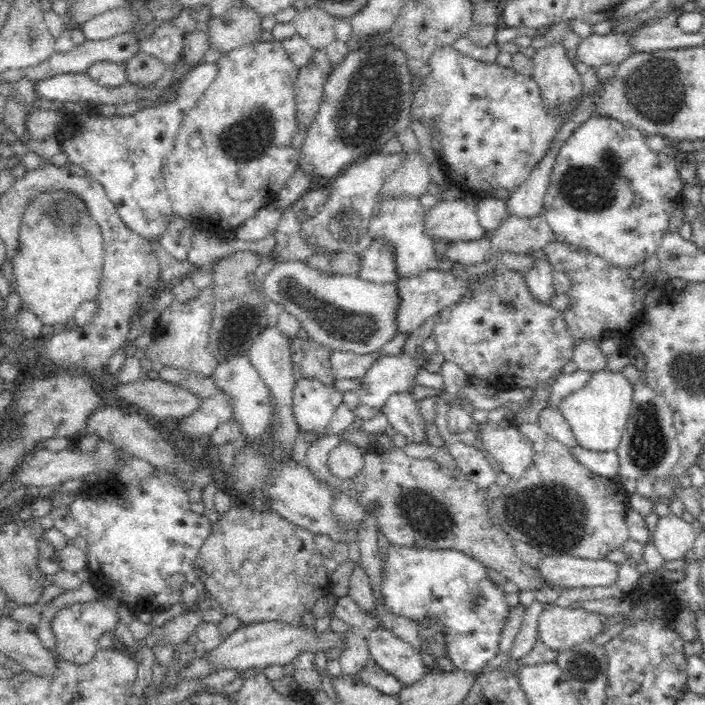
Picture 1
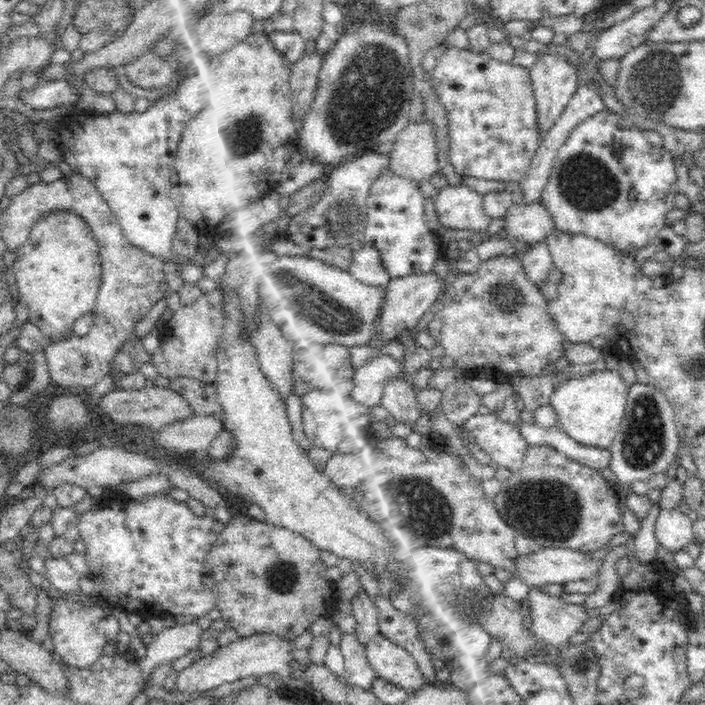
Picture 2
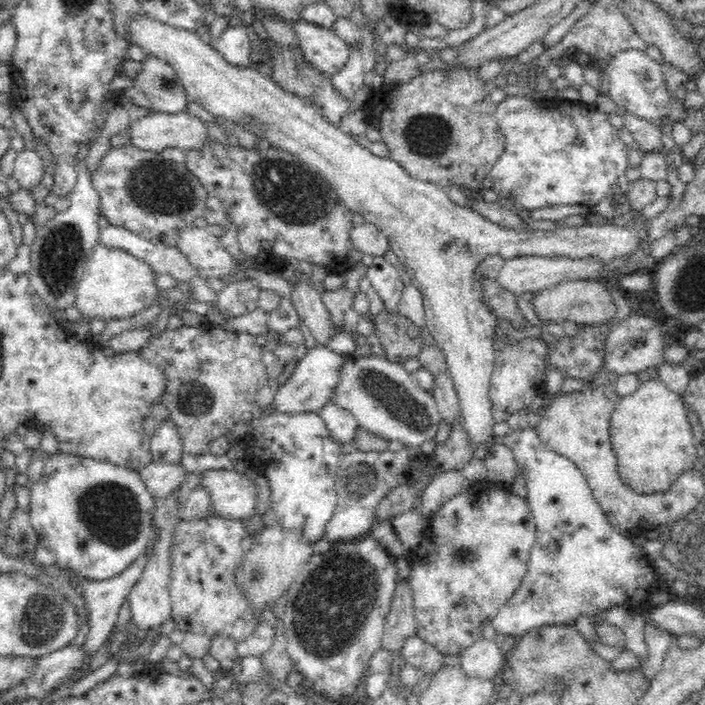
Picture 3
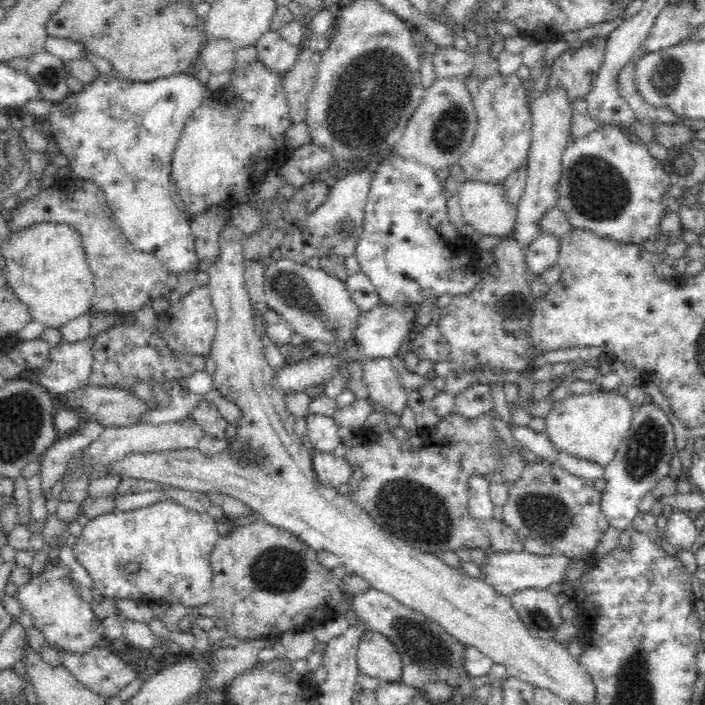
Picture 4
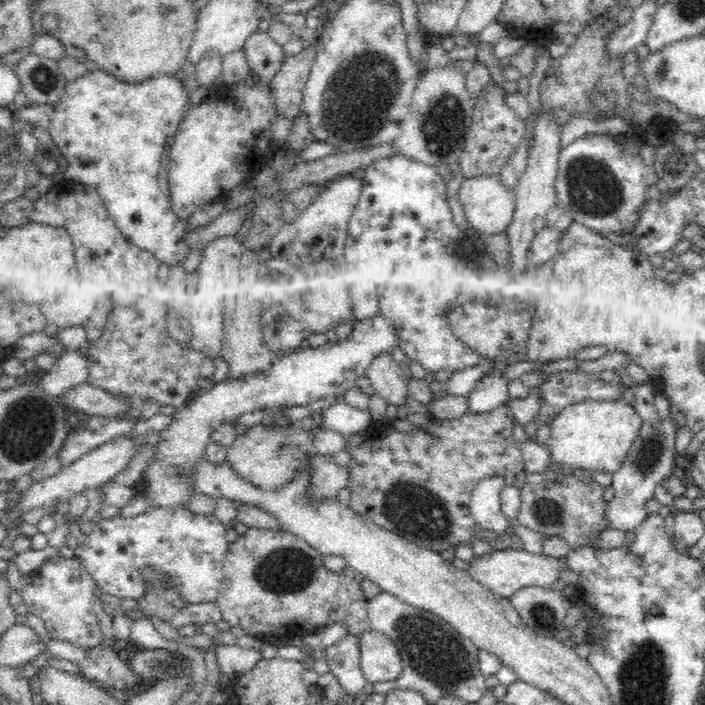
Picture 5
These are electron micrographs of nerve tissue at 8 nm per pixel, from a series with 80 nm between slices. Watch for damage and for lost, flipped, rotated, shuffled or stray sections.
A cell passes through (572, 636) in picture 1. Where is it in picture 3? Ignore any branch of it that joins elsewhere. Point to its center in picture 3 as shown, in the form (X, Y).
(158, 81)

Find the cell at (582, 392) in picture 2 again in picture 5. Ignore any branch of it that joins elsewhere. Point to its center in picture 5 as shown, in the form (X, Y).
(592, 437)

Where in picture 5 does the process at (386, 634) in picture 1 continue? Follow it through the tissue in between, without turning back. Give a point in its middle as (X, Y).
(380, 663)

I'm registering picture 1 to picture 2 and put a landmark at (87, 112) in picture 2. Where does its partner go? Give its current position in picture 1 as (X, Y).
(84, 105)

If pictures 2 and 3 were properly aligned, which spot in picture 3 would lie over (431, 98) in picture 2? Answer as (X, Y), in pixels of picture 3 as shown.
(269, 599)

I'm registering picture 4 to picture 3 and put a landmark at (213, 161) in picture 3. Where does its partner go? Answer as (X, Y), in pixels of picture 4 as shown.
(493, 543)

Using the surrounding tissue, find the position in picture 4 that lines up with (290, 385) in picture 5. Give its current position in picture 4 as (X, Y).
(283, 384)

